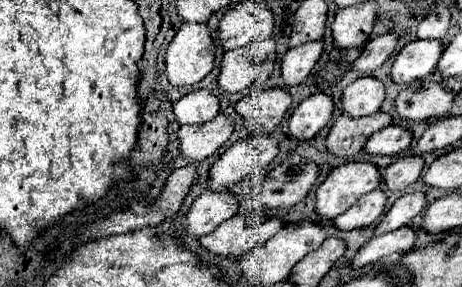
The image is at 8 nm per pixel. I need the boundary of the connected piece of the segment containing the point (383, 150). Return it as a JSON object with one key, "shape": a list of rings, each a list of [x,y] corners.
{"shape":[[[390,124],[378,132],[374,132],[366,146],[364,146],[364,152],[370,154],[370,156],[394,156],[394,154],[400,154],[402,150],[406,150],[412,142],[412,130],[410,128],[404,128],[404,126],[396,126],[396,124]]]}

